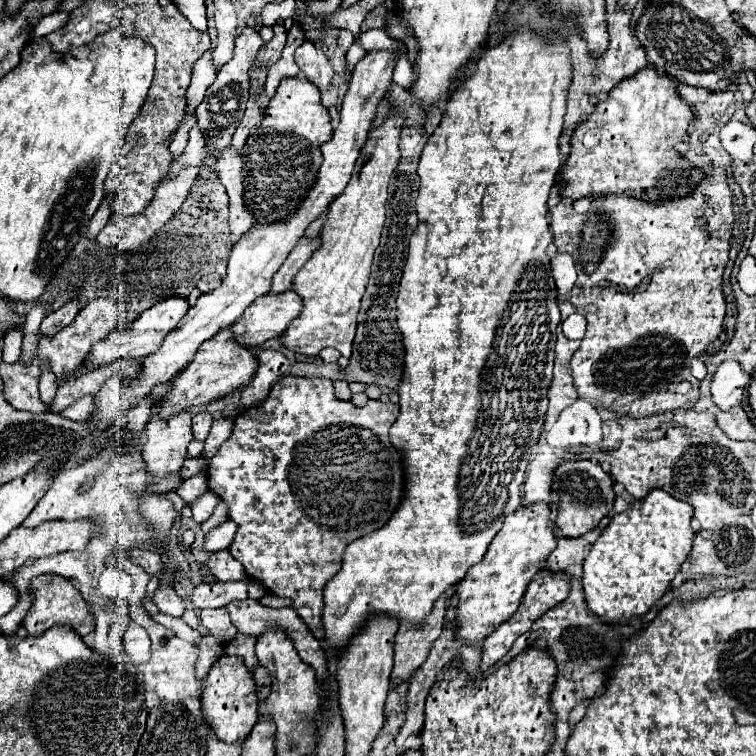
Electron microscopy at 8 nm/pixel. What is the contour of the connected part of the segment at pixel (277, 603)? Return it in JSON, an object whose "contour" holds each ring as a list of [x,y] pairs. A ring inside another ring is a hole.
{"contour":[[[265,594],[265,598],[261,598],[259,602],[269,608],[283,608],[283,606],[289,606],[291,598],[279,598],[277,594]]]}

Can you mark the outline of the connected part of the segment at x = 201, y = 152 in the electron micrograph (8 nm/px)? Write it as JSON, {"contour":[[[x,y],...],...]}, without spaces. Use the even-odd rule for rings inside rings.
{"contour":[[[197,126],[191,128],[189,132],[189,142],[185,146],[185,150],[181,152],[181,156],[177,156],[173,162],[171,162],[171,168],[169,168],[169,174],[175,176],[181,168],[185,166],[199,166],[199,162],[205,158],[207,150],[205,150],[205,138],[203,134],[199,132]]]}

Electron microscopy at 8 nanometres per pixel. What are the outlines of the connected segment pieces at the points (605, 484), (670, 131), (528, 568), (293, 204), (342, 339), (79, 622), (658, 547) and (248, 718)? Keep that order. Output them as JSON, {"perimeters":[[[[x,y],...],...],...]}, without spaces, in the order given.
{"perimeters":[[[[591,460],[561,462],[559,468],[553,472],[553,494],[559,498],[555,510],[557,514],[555,526],[563,532],[563,536],[575,536],[575,538],[593,530],[601,522],[601,518],[609,514],[615,500],[613,478],[605,474],[601,466]]],[[[647,66],[647,68],[639,70],[635,76],[621,80],[621,82],[609,92],[609,96],[607,96],[603,102],[599,102],[599,104],[595,106],[595,110],[587,116],[587,120],[581,122],[581,124],[575,128],[575,132],[573,132],[573,136],[571,136],[571,152],[569,152],[569,158],[567,158],[567,162],[565,162],[565,166],[563,166],[561,174],[559,174],[559,178],[563,178],[563,182],[567,182],[565,188],[561,190],[561,196],[563,196],[563,198],[569,198],[569,200],[579,200],[579,198],[585,198],[585,196],[627,194],[627,196],[633,196],[633,198],[645,200],[645,202],[675,202],[675,198],[691,198],[691,194],[695,194],[695,190],[699,190],[699,182],[705,178],[705,172],[703,172],[703,170],[697,170],[695,166],[691,166],[689,160],[685,160],[679,152],[675,152],[675,144],[687,140],[687,128],[689,128],[691,120],[693,120],[693,108],[691,108],[687,102],[681,100],[681,96],[679,96],[679,82],[677,82],[675,78],[671,78],[669,74],[659,76],[655,68],[649,68],[649,66]]],[[[539,502],[509,514],[483,560],[467,570],[467,578],[459,582],[455,592],[459,598],[455,606],[457,642],[465,646],[481,642],[499,626],[499,622],[505,622],[517,610],[533,574],[543,568],[543,562],[557,546],[553,528],[549,528],[549,512],[549,506]]],[[[285,78],[265,108],[265,116],[245,146],[243,156],[243,200],[255,224],[271,224],[289,218],[313,188],[321,168],[321,144],[333,136],[329,112],[321,104],[319,90],[309,80]]],[[[395,112],[383,124],[369,132],[365,146],[355,162],[353,176],[347,188],[333,200],[329,216],[323,224],[323,246],[299,270],[293,280],[293,290],[303,298],[303,310],[283,334],[283,346],[305,356],[317,356],[321,348],[333,346],[341,356],[351,358],[357,312],[361,296],[369,280],[373,254],[379,246],[381,228],[385,222],[385,200],[391,174],[399,162],[399,128],[403,120]]],[[[43,574],[41,578],[31,582],[31,588],[33,588],[33,606],[29,610],[29,616],[23,620],[23,626],[29,636],[41,636],[45,630],[53,626],[71,626],[83,638],[89,632],[93,632],[93,614],[71,580],[55,574]]],[[[659,488],[651,490],[651,494],[639,500],[639,504],[627,508],[621,514],[615,514],[607,524],[607,528],[597,538],[597,542],[591,546],[583,562],[581,584],[585,590],[587,608],[595,616],[607,616],[607,618],[633,618],[645,614],[669,590],[675,572],[691,552],[693,544],[693,530],[689,526],[691,518],[693,518],[693,508],[689,504],[671,498],[667,492]]],[[[221,656],[211,666],[201,694],[201,720],[221,742],[227,744],[243,742],[247,734],[251,734],[257,724],[257,696],[253,674],[243,666],[243,658]]]]}

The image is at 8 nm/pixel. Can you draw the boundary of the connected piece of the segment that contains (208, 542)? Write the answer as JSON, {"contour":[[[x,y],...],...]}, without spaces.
{"contour":[[[225,520],[223,524],[211,528],[211,530],[205,534],[205,538],[203,538],[203,550],[207,550],[207,552],[217,552],[217,550],[229,548],[231,542],[233,542],[233,538],[235,538],[235,530],[237,530],[237,526],[235,526],[235,522],[231,522],[231,520]]]}

